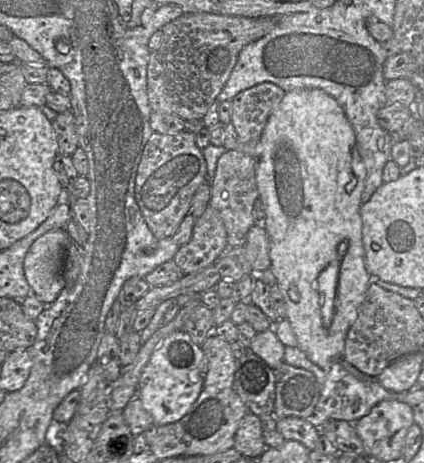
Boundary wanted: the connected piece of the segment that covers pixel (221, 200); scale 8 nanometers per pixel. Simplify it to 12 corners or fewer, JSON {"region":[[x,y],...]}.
{"region":[[237,150],[218,159],[209,205],[228,248],[256,224],[256,159]]}

